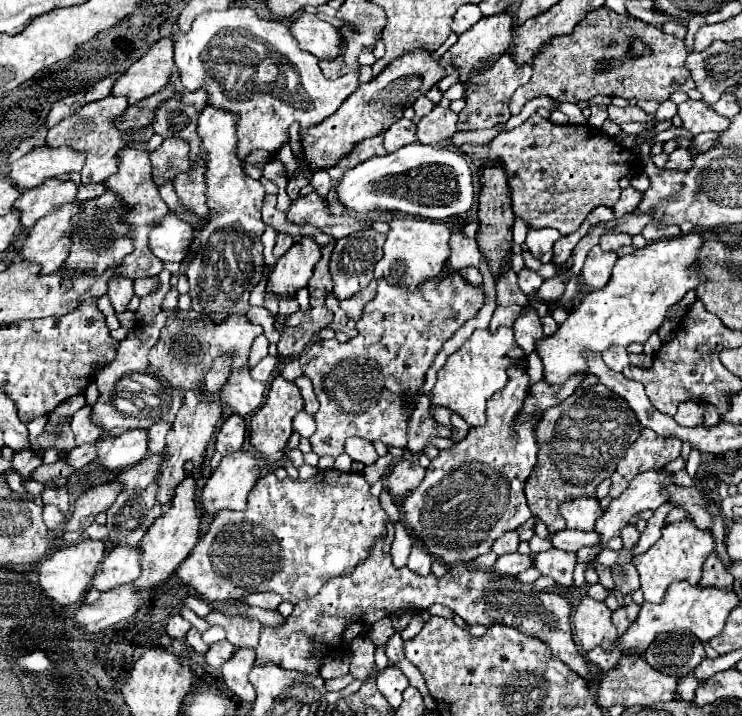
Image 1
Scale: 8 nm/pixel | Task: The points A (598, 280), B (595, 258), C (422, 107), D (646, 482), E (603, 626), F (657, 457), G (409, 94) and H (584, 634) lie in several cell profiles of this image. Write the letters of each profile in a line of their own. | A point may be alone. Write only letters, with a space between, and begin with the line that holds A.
A B
C
D
E H
F
G

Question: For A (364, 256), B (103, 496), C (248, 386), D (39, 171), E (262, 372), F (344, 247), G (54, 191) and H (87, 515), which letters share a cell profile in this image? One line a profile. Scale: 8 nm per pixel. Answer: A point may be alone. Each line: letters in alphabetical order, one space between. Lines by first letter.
A F
B H
C
D
E
G

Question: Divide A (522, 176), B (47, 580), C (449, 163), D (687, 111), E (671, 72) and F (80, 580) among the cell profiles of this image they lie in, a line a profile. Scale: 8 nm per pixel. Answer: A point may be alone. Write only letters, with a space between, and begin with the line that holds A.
A
B F
C
D
E

